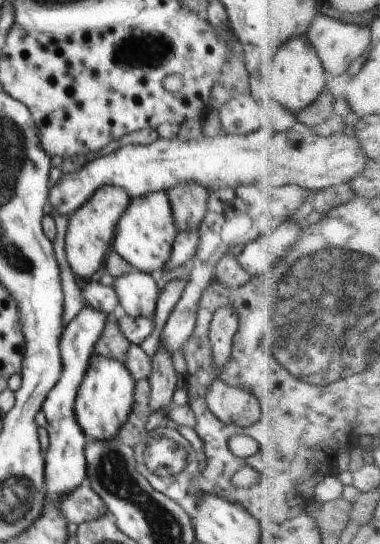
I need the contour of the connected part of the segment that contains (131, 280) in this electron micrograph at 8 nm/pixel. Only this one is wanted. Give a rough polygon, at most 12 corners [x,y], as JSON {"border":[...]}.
{"border":[[131,272],[116,278],[119,304],[131,317],[154,318],[157,275]]}

